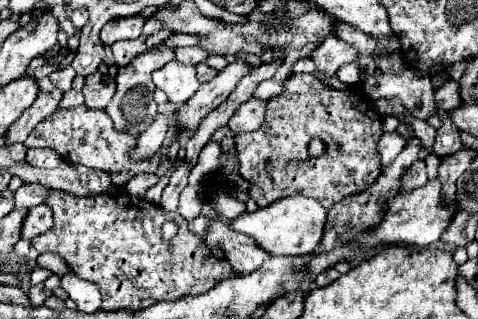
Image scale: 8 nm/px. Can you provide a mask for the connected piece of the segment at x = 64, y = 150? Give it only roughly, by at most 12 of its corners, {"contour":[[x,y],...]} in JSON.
{"contour":[[57,109],[25,145],[111,175],[155,173],[161,151],[131,159],[137,137],[103,109]]}

